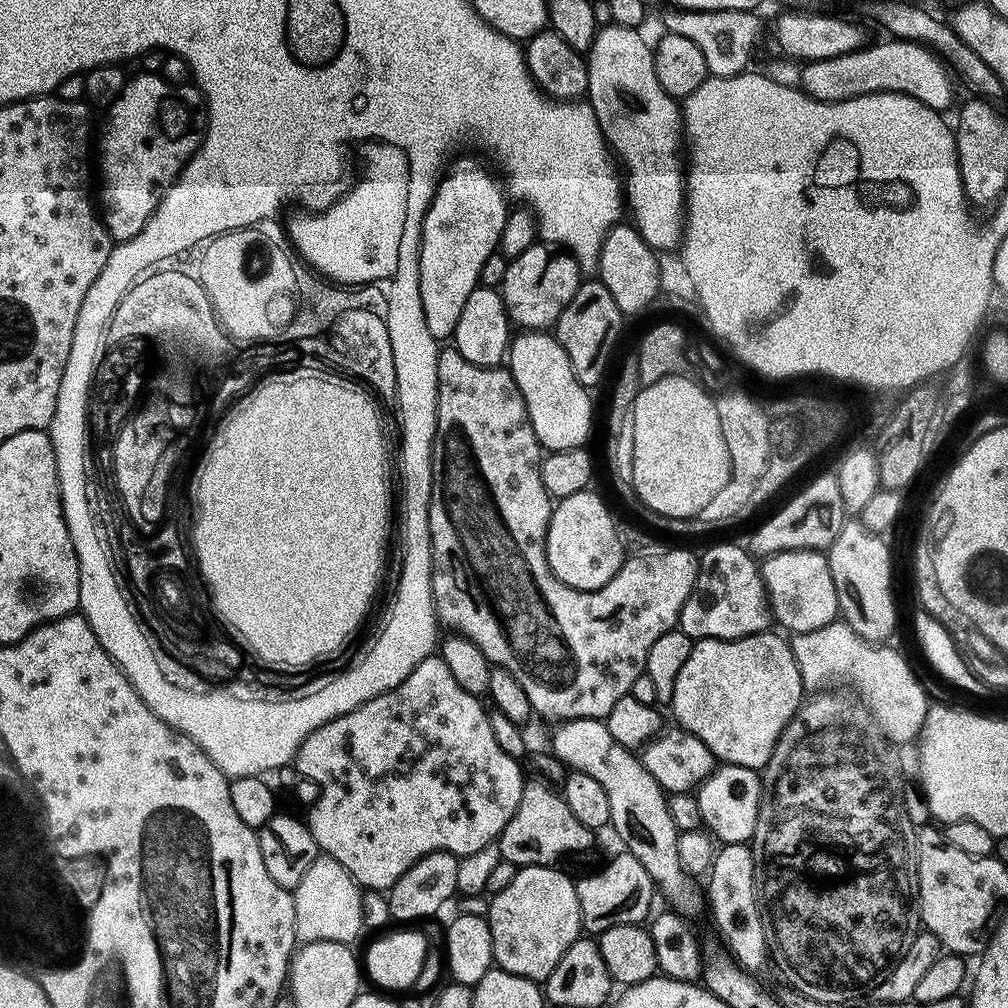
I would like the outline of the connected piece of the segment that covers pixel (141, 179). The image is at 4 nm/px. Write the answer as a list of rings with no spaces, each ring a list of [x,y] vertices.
[[[141,71],[138,76],[132,80],[129,79],[125,83],[122,94],[118,94],[118,98],[112,104],[112,107],[107,109],[106,116],[108,116],[108,125],[104,128],[104,137],[100,140],[100,168],[98,164],[98,172],[104,177],[99,177],[98,180],[98,196],[104,199],[104,208],[102,212],[102,219],[104,225],[107,226],[108,232],[112,235],[113,241],[119,242],[121,240],[129,240],[139,234],[146,226],[146,222],[152,217],[156,208],[162,202],[162,198],[166,194],[166,190],[170,190],[170,186],[180,176],[180,171],[188,164],[192,156],[197,152],[204,142],[204,130],[208,126],[208,110],[204,106],[204,98],[200,94],[199,88],[193,86],[191,83],[169,83],[160,74],[154,72]]]

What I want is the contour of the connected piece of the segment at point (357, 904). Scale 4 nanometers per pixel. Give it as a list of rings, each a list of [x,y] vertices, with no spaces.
[[[321,855],[310,866],[295,892],[295,924],[299,941],[342,941],[347,944],[362,930],[362,890],[349,872],[329,856]]]

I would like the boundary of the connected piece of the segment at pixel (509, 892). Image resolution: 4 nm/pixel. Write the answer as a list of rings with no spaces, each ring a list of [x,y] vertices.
[[[546,864],[521,868],[506,890],[491,897],[492,905],[486,911],[486,919],[490,926],[492,958],[497,969],[543,982],[550,978],[550,970],[558,966],[558,958],[570,950],[575,940],[581,939],[576,880],[558,869]]]

